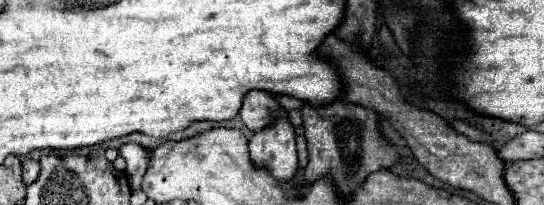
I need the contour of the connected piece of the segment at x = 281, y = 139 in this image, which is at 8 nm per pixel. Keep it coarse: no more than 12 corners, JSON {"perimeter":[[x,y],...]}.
{"perimeter":[[286,114],[252,136],[250,160],[280,182],[298,158]]}

